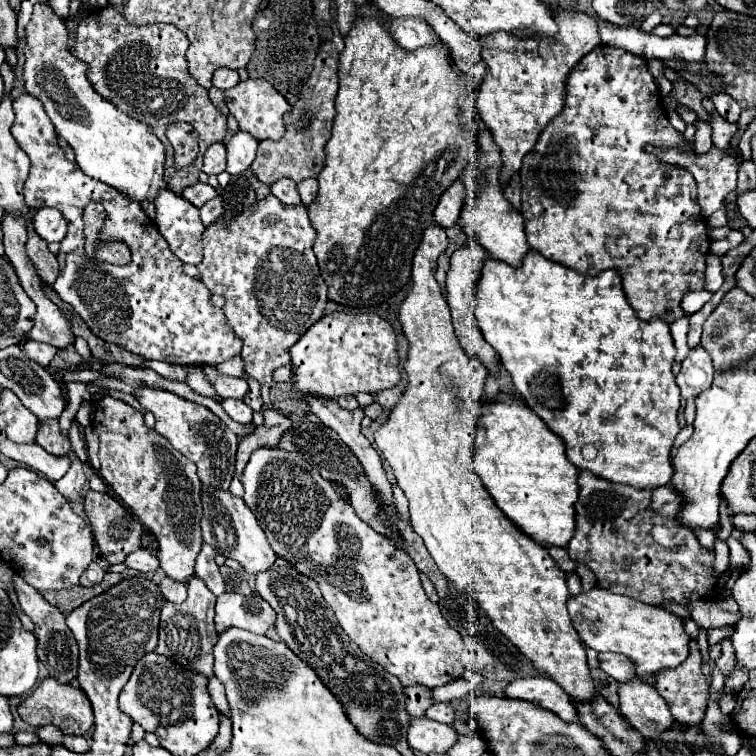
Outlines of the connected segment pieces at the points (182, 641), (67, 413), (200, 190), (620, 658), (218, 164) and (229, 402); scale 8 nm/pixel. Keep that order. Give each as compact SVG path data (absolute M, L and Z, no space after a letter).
M194 577L188 585L188 599L184 603L164 605L160 615L160 637L156 653L176 661L182 667L188 667L188 671L200 671L200 675L212 679L214 677L212 647L218 639L218 633L214 629L214 603L216 595L204 585L202 579Z
M66 383L64 387L66 387L66 391L68 391L68 405L61 415L60 427L62 427L64 433L68 433L68 429L70 429L72 425L72 419L75 418L80 407L80 401L82 401L82 399L88 399L88 397L94 397L94 395L96 395L98 391L102 391L104 387L90 389L86 383Z
M196 183L192 187L186 187L182 191L182 197L186 201L190 201L192 205L202 207L206 201L210 201L212 197L216 197L216 189L212 185L208 185L208 183Z
M600 653L600 667L604 673L614 677L618 683L626 683L628 679L636 677L636 669L632 667L630 659L624 659L624 655L612 655L612 653Z
M214 143L208 147L204 155L204 167L202 171L208 175L218 175L226 169L226 147L222 143Z
M224 399L222 407L236 423L250 423L252 421L252 413L254 411L240 399Z

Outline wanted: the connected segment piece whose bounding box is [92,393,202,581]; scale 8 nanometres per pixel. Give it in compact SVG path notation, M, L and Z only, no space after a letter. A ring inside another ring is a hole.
M108 393L94 401L94 429L100 435L100 475L116 497L148 527L158 541L158 559L164 573L184 581L194 571L194 559L202 547L200 535L200 479L196 465L176 451L168 439L144 423L144 413Z

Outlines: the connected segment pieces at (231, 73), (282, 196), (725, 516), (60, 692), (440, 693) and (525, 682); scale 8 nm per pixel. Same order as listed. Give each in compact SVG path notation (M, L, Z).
M228 67L218 69L212 77L212 85L218 89L232 89L234 85L238 85L238 81L240 81L238 73L234 69L228 69Z
M278 179L276 183L272 183L272 195L276 195L286 205L300 203L300 195L298 195L296 183L292 179Z
M722 501L722 507L720 507L720 531L716 533L716 537L720 539L720 541L726 541L728 537L730 537L730 533L732 533L732 519L730 519L730 511L728 511L728 507L726 507L726 501Z
M48 677L40 683L40 687L26 697L24 703L20 703L18 713L24 721L28 721L30 725L56 725L58 729L62 729L66 735L84 735L88 729L94 727L94 711L92 711L92 703L88 701L88 697L84 695L84 691L80 687L74 685L66 685L66 683L58 683L56 679Z
M460 677L460 679L456 679L454 683L446 683L446 685L442 685L442 687L436 687L436 689L432 691L432 697L434 697L436 703L440 703L440 701L452 701L452 699L464 697L464 695L470 693L472 689L474 689L474 685L472 685L470 681L466 681L464 677Z
M520 677L514 679L506 685L504 689L504 697L508 699L522 699L522 701L530 701L538 707L544 707L552 713L556 713L560 719L564 721L576 721L576 707L574 703L568 699L568 695L564 693L564 689L554 683L548 677Z

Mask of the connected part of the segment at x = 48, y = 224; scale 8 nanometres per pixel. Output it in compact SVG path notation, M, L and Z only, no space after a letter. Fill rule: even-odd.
M38 209L32 225L36 233L48 243L62 241L66 235L66 221L58 209Z

